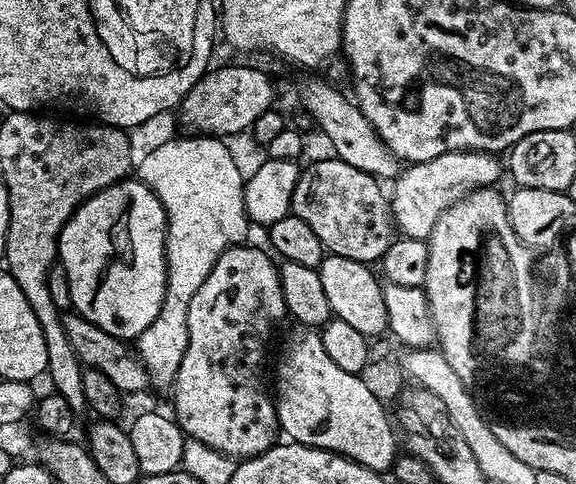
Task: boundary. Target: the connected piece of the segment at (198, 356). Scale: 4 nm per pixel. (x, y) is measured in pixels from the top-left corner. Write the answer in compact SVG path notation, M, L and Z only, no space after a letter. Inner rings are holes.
M248 246L226 248L214 269L210 269L206 281L202 281L198 293L194 293L186 309L186 353L182 353L182 365L178 365L176 379L170 388L172 407L176 410L174 418L185 436L204 442L210 449L221 451L237 461L269 451L276 446L281 434L270 383L264 380L264 362L268 359L268 342L276 326L288 315L277 260L267 250Z

